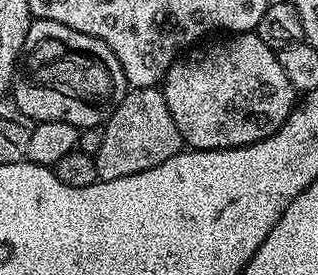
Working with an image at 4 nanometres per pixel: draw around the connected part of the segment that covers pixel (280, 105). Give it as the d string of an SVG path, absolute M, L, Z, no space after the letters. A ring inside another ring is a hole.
M240 32L228 37L223 41L219 41L213 45L209 45L199 51L192 50L183 58L176 60L171 64L170 69L164 75L161 84L163 96L166 99L166 105L169 106L169 113L173 116L173 121L177 124L177 129L181 133L184 142L192 150L223 150L225 148L245 147L249 144L263 140L267 136L271 136L273 132L288 119L297 103L297 93L289 82L289 77L285 77L285 71L281 68L278 54L269 49L259 35L254 32Z

